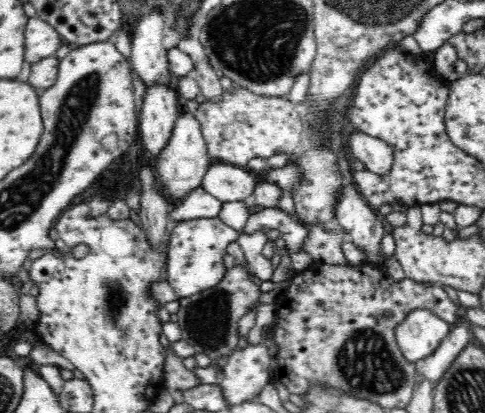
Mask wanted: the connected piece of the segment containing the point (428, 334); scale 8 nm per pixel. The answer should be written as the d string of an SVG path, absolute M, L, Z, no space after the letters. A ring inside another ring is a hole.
M418 308L396 326L394 334L404 359L415 365L436 352L451 330L452 323L445 322L430 310Z

